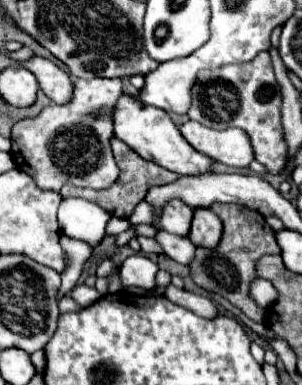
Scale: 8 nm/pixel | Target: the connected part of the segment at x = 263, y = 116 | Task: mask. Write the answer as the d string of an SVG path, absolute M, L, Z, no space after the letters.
M262 52L244 64L228 64L216 70L202 70L192 86L192 106L188 118L208 128L240 128L248 134L256 160L266 166L270 174L280 174L286 166L286 142L282 138L282 124L278 118L280 86L274 78L270 54Z

